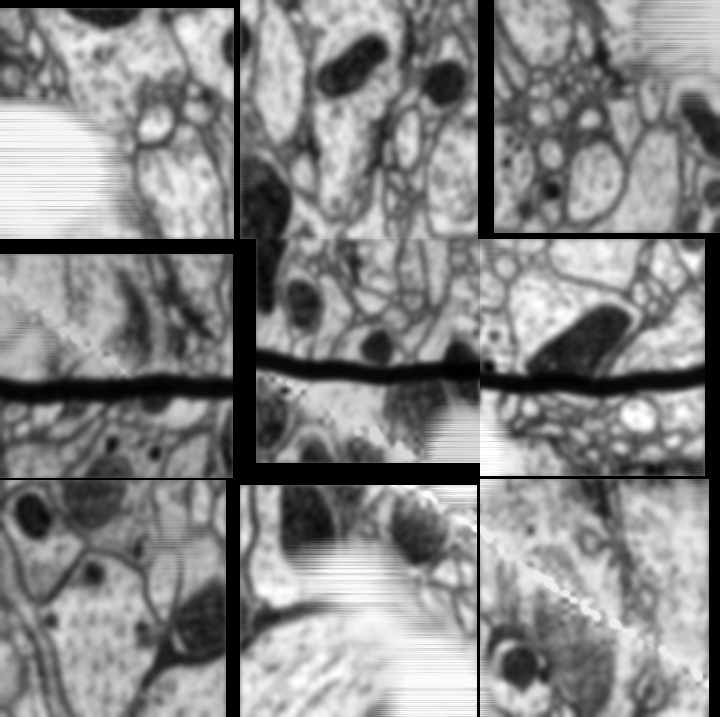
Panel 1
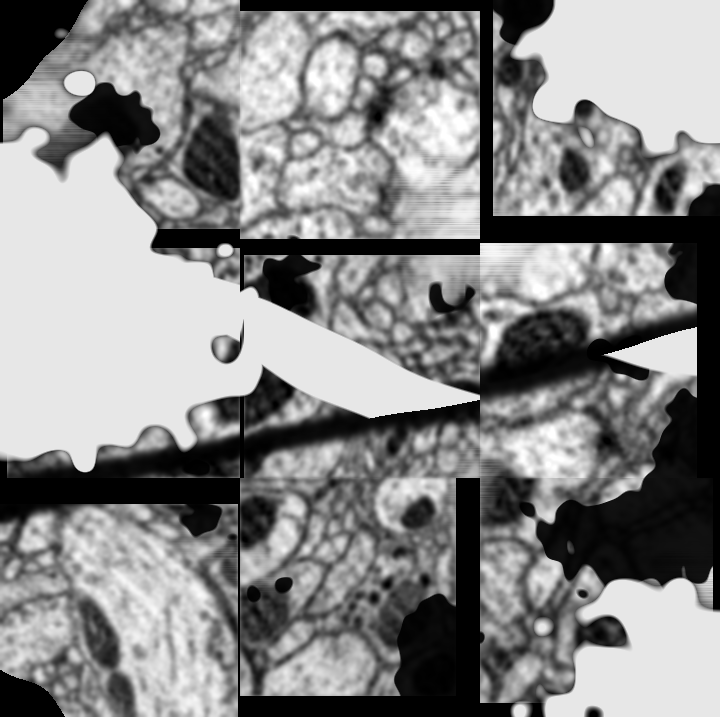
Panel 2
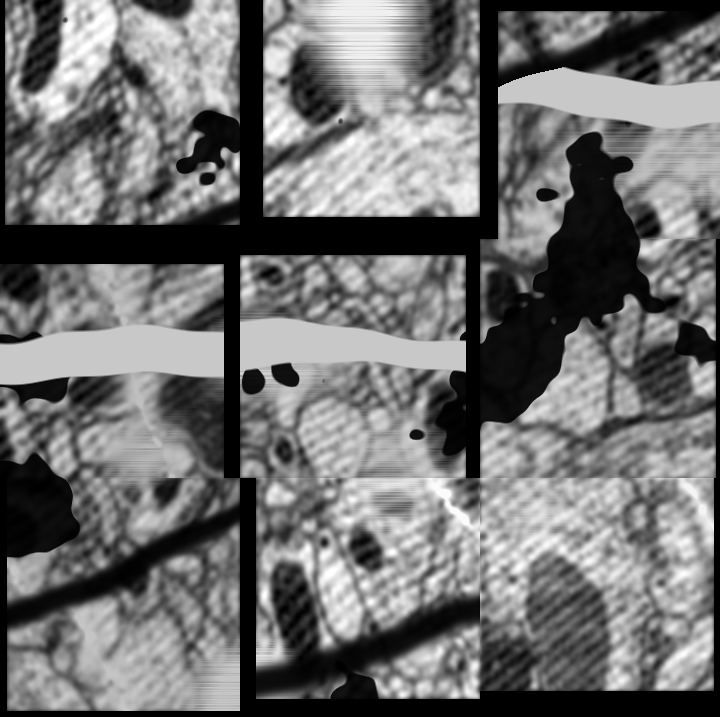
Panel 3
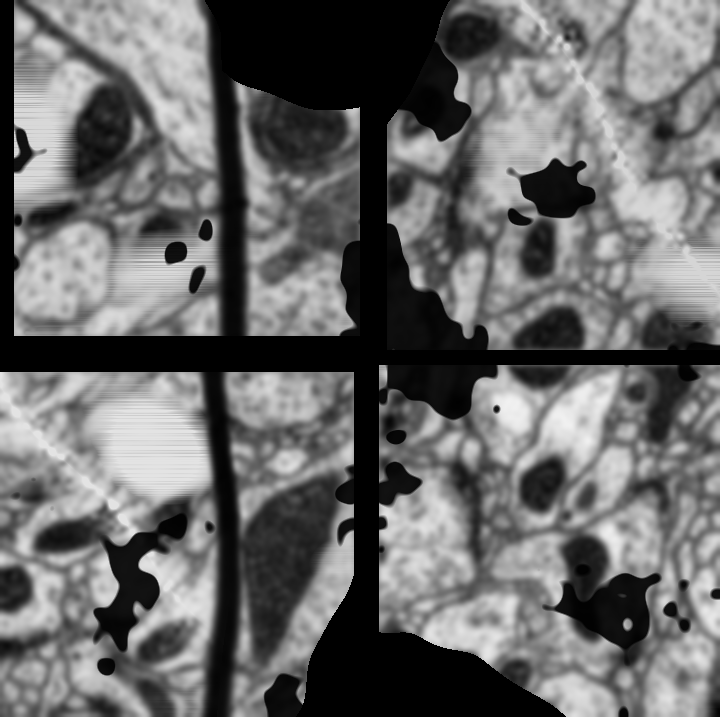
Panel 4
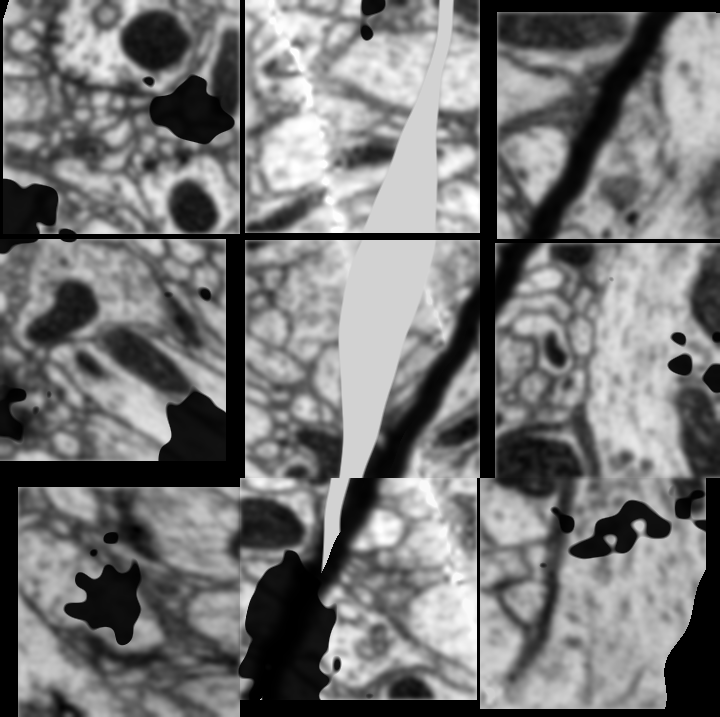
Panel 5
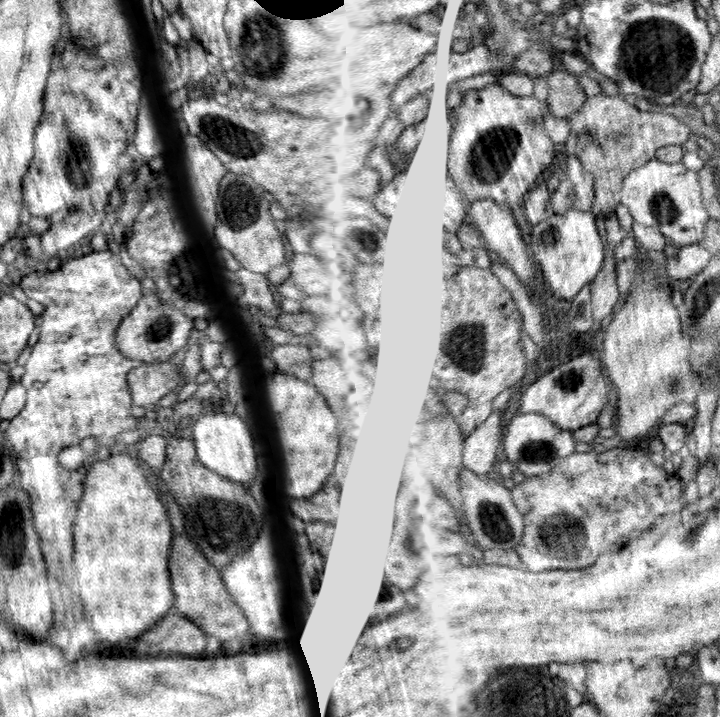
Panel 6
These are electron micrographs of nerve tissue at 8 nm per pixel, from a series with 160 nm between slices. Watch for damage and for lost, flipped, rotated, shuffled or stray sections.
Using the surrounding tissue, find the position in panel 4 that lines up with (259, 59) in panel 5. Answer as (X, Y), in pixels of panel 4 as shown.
(162, 662)

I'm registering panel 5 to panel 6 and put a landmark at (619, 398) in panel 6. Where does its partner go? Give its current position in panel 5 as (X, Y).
(554, 125)

